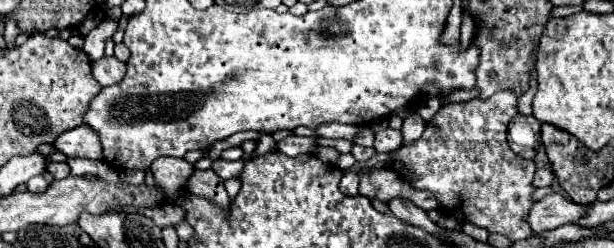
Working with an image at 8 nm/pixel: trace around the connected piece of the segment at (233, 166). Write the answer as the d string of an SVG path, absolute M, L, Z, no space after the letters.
M217 159L213 161L213 171L221 177L221 179L231 179L231 177L239 177L239 173L243 171L245 161L237 159L237 161L225 161L225 159Z

